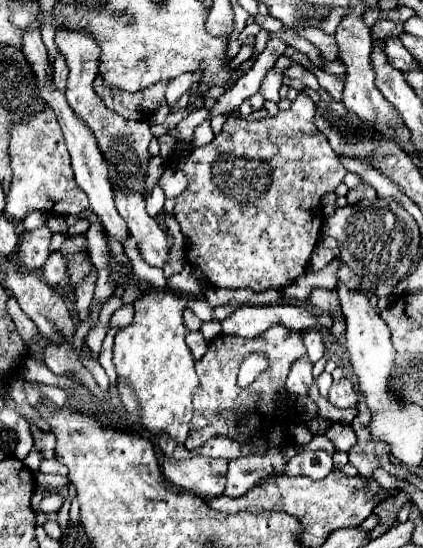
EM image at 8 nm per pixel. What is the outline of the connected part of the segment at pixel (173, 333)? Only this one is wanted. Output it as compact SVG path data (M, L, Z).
M152 290L134 302L134 322L118 330L114 338L114 366L118 376L128 378L140 404L140 424L150 434L166 432L176 442L184 442L190 434L192 398L198 388L194 358L184 338L188 328L182 320L186 302L174 292Z

